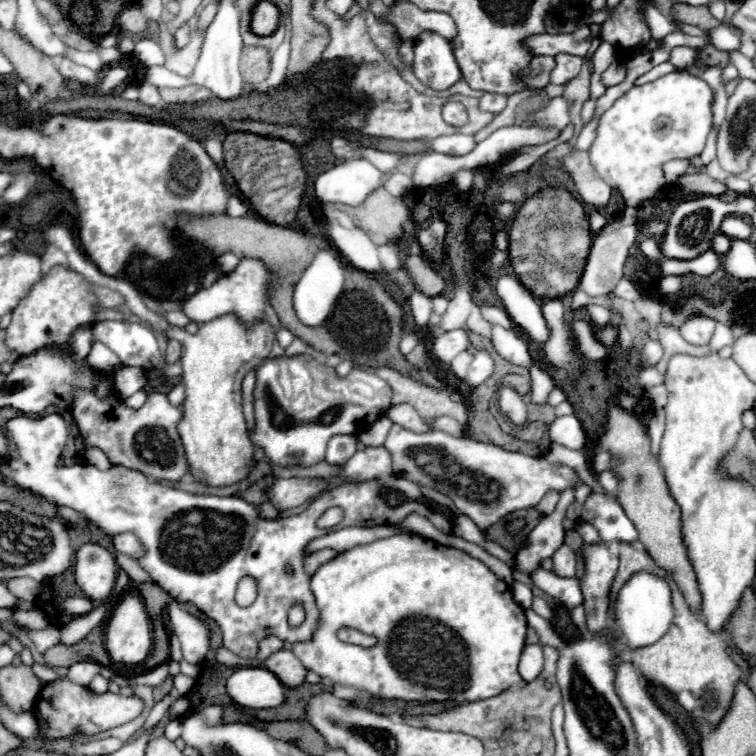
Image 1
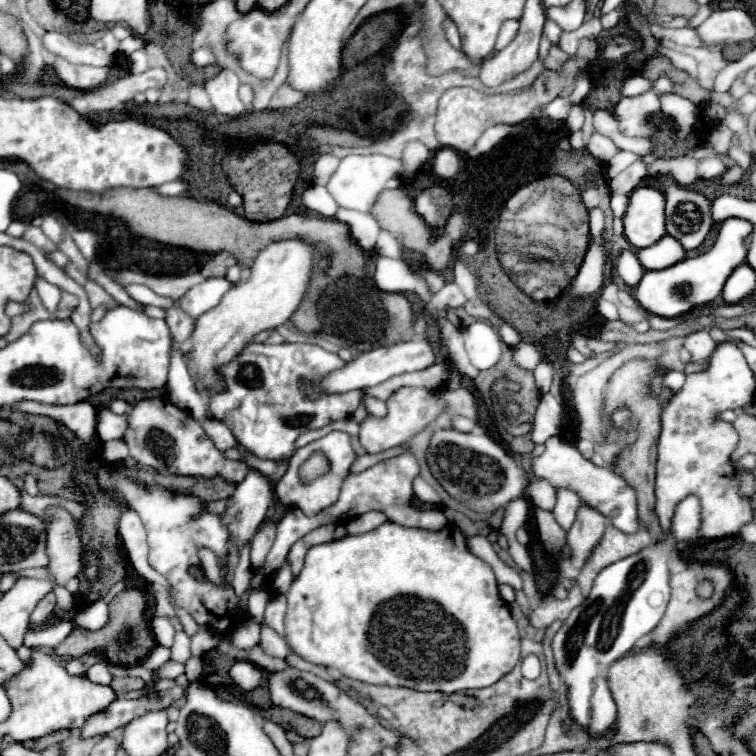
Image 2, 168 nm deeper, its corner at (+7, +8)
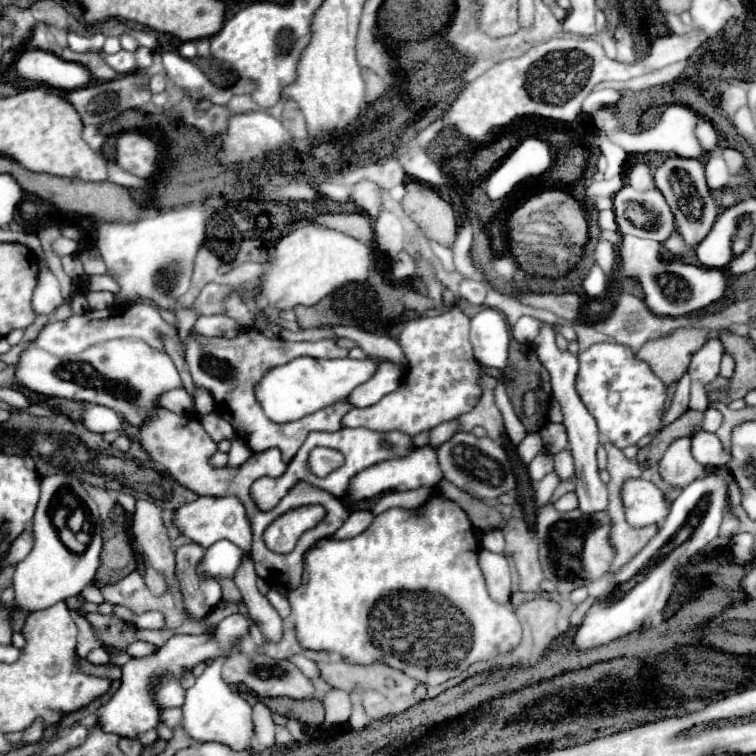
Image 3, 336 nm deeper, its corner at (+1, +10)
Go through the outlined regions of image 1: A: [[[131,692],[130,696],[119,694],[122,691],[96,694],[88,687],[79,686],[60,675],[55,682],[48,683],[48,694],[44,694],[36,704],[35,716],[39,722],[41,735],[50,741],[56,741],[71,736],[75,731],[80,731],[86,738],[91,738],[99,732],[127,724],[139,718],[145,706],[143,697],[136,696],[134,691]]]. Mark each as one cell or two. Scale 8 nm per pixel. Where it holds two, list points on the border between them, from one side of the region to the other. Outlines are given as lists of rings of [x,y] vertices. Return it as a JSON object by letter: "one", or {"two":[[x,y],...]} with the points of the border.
{"A":"one"}

